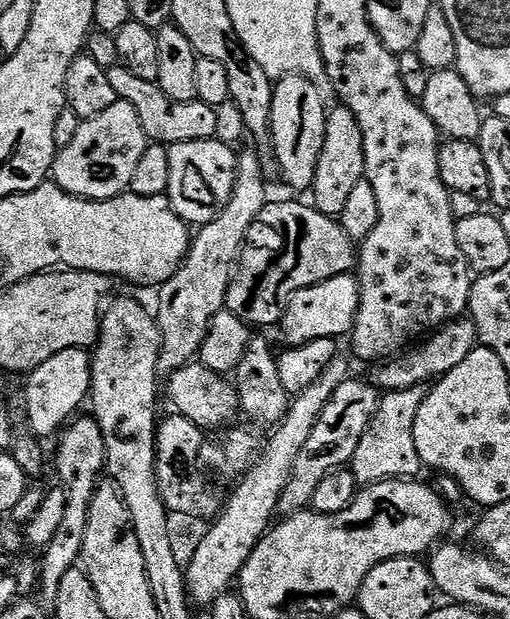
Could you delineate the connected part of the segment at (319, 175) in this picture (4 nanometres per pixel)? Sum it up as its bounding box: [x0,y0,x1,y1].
[310,107,365,218]

